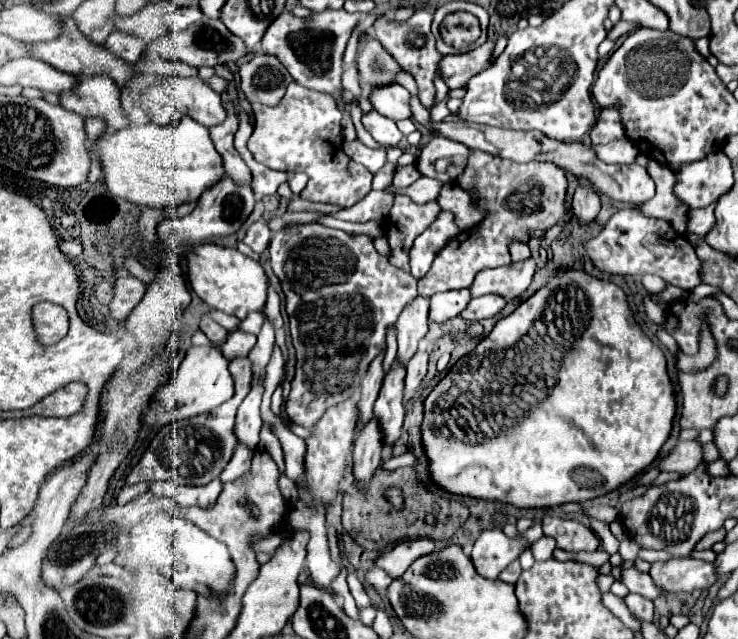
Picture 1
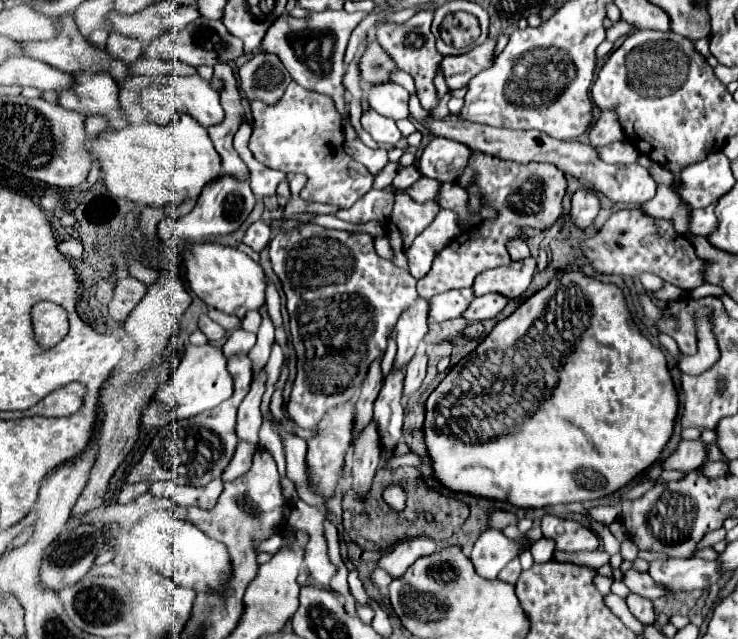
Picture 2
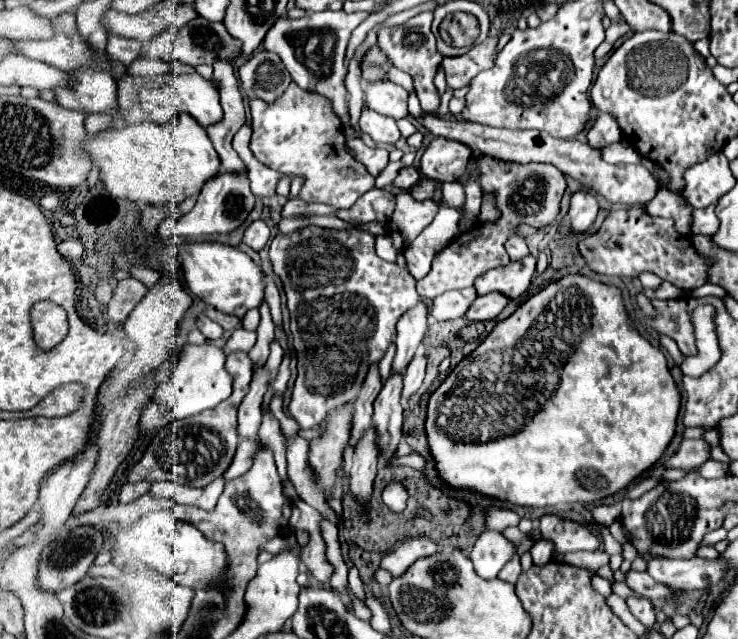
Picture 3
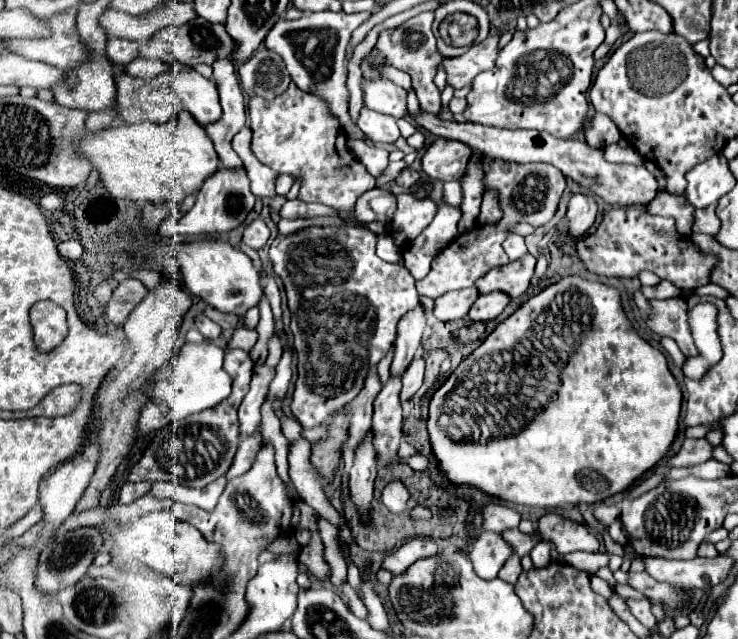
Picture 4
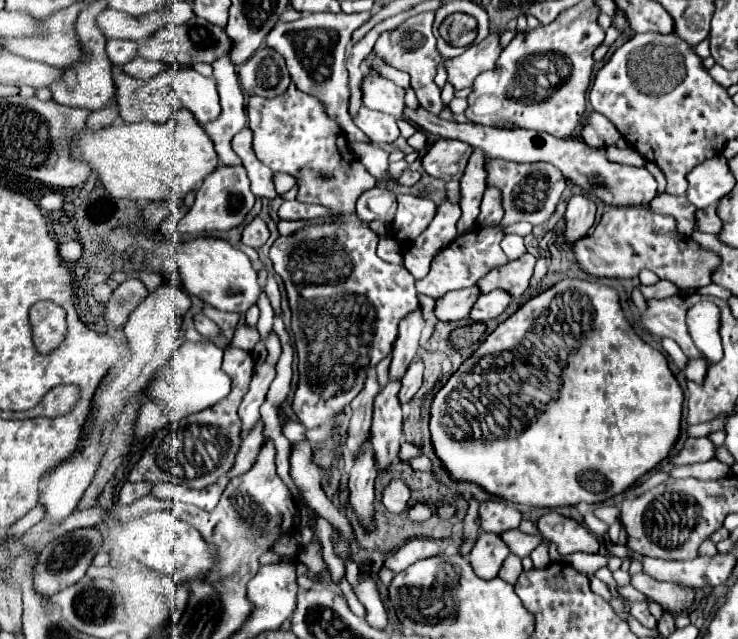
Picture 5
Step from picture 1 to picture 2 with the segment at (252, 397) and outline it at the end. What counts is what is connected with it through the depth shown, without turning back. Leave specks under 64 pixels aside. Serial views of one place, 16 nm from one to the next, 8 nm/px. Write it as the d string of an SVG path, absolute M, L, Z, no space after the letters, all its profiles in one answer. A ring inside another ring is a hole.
M258 374L252 382L248 396L244 398L244 402L238 408L236 436L250 444L258 442L258 430L262 426L260 402L262 402L262 394L264 394L264 382L266 382L266 374Z

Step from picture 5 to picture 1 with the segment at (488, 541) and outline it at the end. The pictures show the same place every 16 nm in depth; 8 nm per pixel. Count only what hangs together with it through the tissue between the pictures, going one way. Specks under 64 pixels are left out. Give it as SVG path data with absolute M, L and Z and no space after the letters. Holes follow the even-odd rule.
M534 522L526 532L516 538L506 536L502 530L484 530L472 548L472 562L484 578L498 578L498 574L514 560L520 558L542 536L542 522Z

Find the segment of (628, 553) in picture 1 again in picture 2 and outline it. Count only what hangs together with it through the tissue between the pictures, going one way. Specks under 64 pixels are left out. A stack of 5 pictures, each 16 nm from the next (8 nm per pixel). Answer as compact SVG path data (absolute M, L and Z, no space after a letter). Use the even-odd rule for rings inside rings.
M626 539L621 543L620 554L623 560L633 562L638 557L639 549L631 539Z

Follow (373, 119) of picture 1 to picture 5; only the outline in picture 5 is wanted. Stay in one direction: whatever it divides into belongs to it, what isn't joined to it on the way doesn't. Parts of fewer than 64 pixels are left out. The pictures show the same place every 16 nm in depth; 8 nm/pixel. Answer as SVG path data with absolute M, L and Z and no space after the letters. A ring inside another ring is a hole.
M360 108L354 124L374 142L374 144L392 144L398 136L400 130L396 126L396 118L388 116L384 112Z

